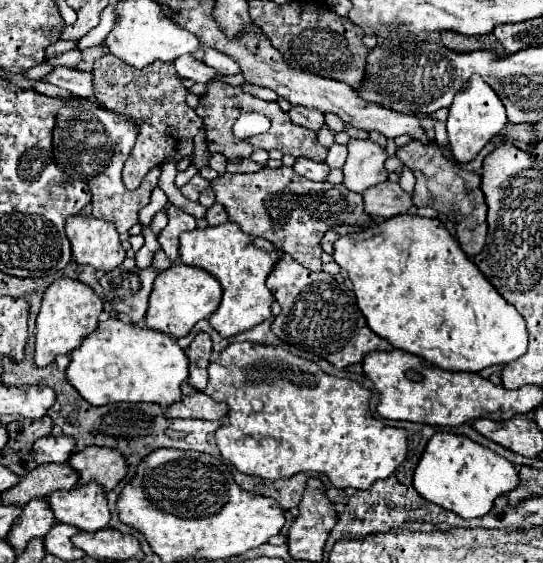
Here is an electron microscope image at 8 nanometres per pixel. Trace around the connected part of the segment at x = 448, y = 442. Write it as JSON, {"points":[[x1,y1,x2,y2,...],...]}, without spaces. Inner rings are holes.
{"points":[[436,432,428,444,426,450,414,470,414,488,418,490,418,494,422,498,426,498,428,502,434,502,462,518,478,518,484,516,486,512,490,512,492,502,504,494,514,490,518,484,518,472,516,468,500,454,496,454,494,450,470,440,468,436,460,436,460,434,450,434,450,432]]}

